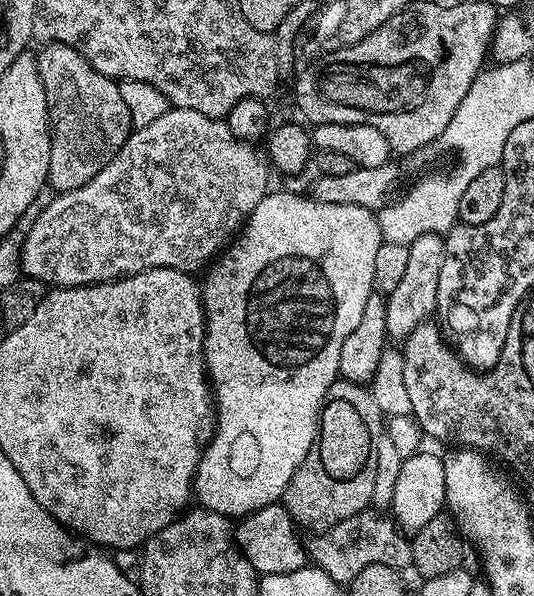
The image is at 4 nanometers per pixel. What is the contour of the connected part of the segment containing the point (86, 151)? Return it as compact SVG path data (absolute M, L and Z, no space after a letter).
M45 43L41 52L38 52L36 61L38 70L42 74L42 86L46 90L48 103L48 117L52 127L52 141L50 142L50 170L48 171L48 184L57 193L69 192L94 178L118 154L118 150L127 142L134 131L132 115L122 102L120 85L111 76L94 70L86 62L76 48L65 44Z

